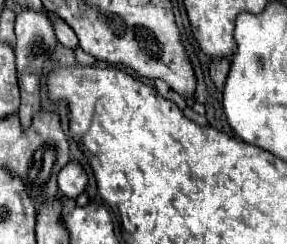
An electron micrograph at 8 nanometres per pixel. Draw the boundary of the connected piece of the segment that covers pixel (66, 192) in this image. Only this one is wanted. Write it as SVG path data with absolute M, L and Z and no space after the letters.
M68 162L58 172L58 190L66 200L76 200L88 184L88 176L78 162Z

